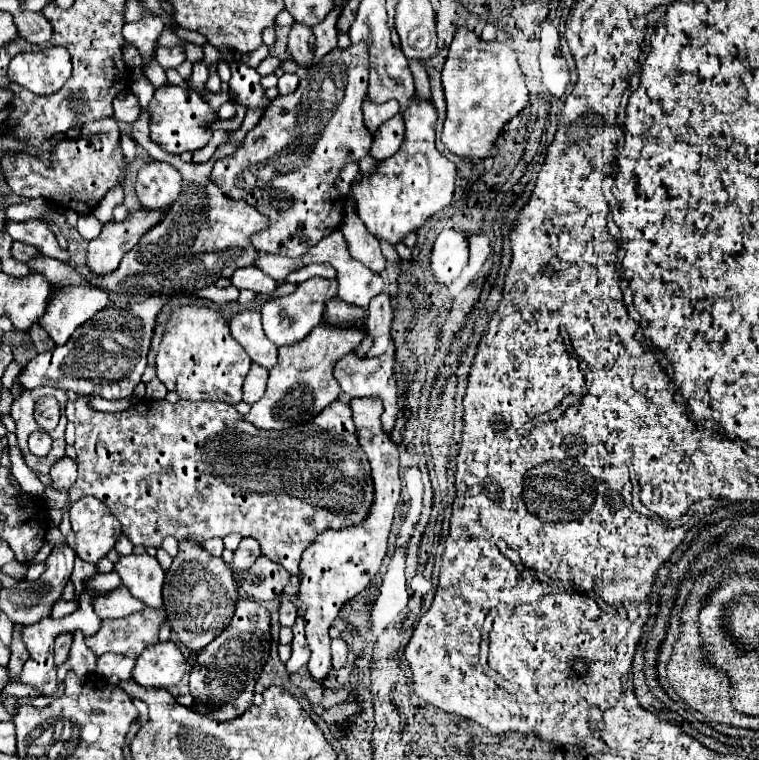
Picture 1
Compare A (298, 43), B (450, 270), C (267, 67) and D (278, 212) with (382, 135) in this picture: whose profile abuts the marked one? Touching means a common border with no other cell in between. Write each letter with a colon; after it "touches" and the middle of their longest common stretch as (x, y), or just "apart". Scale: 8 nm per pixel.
A: apart
B: apart
C: apart
D: touches (371, 144)

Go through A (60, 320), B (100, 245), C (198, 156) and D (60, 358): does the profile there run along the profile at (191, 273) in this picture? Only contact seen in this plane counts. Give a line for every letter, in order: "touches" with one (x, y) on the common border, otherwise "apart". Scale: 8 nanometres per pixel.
A: touches (98, 286)
B: touches (131, 249)
C: touches (192, 162)
D: touches (153, 295)

